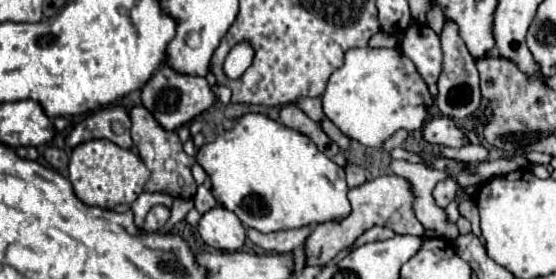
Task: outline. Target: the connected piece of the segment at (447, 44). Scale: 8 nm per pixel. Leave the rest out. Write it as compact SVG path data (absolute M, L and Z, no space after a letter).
M447 22L441 32L441 50L443 50L443 70L439 76L439 94L437 94L437 106L441 114L451 118L467 118L481 106L481 88L479 88L479 72L475 66L475 58L469 54L465 42L461 40L457 26L453 22Z

